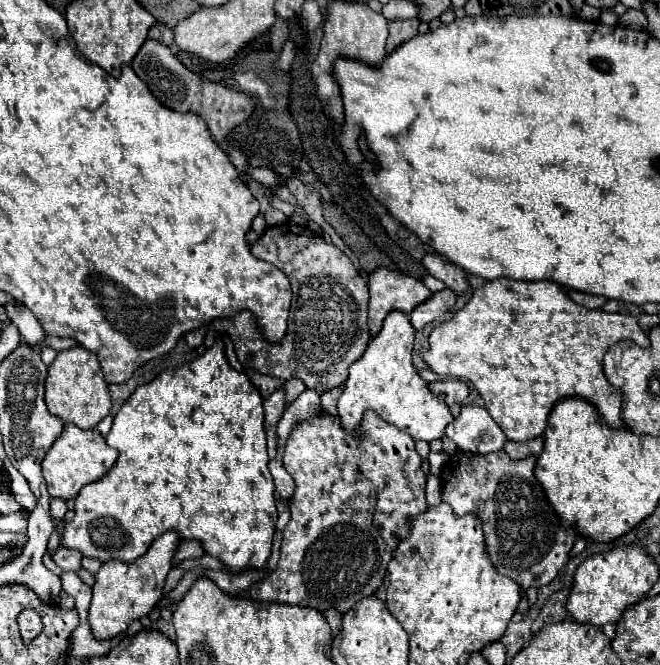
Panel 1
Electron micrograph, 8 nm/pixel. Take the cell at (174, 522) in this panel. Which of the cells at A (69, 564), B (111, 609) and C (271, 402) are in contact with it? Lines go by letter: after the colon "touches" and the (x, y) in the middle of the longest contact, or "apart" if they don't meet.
A: touches (73, 548)
B: touches (146, 549)
C: touches (264, 431)

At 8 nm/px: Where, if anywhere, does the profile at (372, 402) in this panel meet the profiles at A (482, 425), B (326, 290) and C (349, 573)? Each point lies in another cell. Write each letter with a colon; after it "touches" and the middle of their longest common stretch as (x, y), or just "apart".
A: touches (448, 425)
B: touches (356, 361)
C: touches (381, 419)

